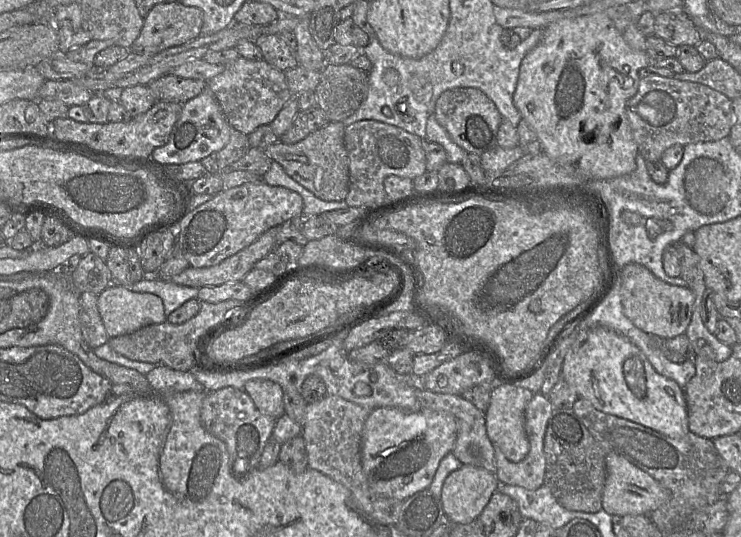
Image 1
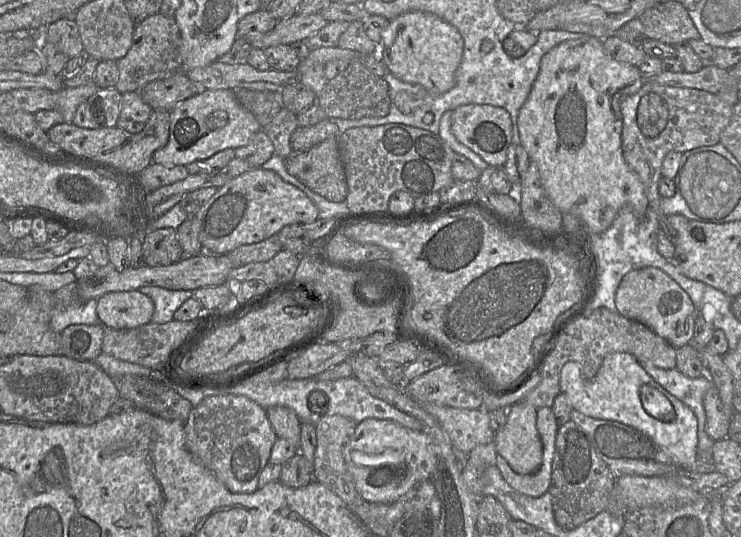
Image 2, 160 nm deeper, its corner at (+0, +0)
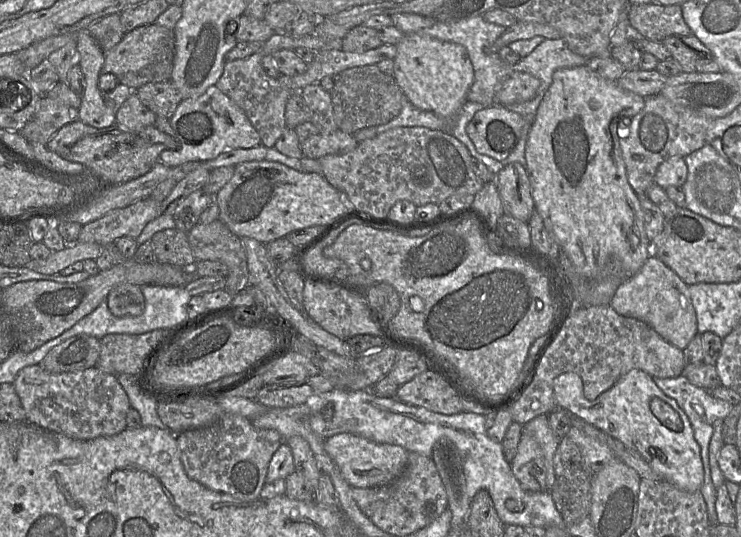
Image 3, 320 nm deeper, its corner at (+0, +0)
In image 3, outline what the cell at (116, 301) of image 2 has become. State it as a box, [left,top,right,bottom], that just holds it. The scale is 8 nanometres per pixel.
[107,283,145,317]

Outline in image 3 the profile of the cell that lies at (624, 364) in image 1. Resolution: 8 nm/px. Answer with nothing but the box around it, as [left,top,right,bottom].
[553,369,704,492]

